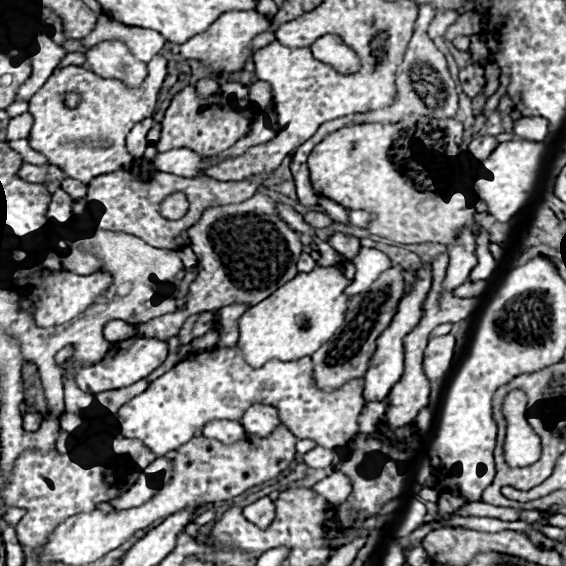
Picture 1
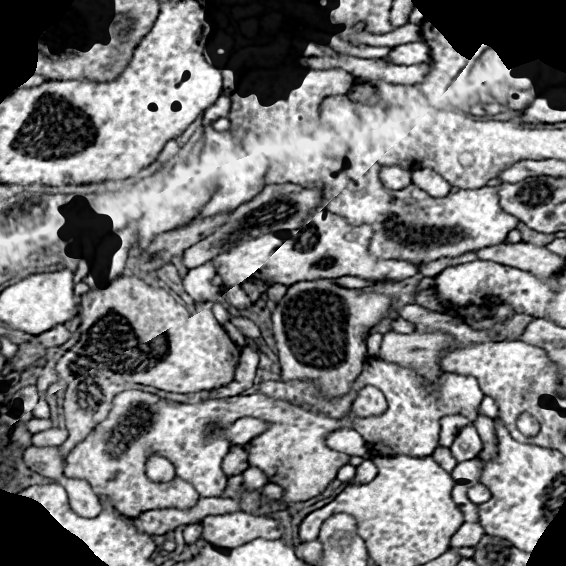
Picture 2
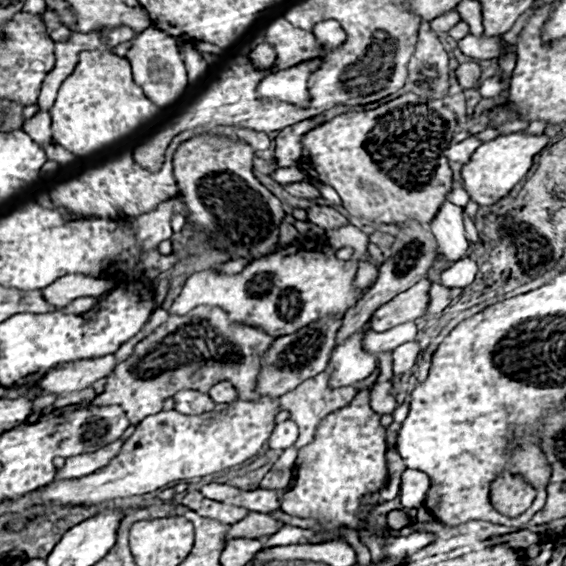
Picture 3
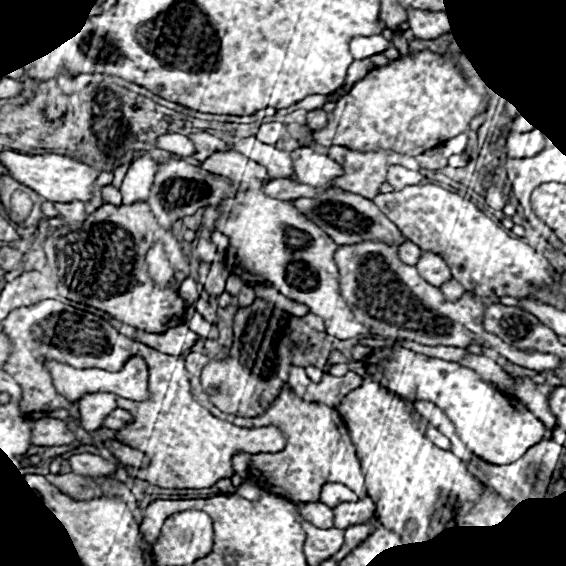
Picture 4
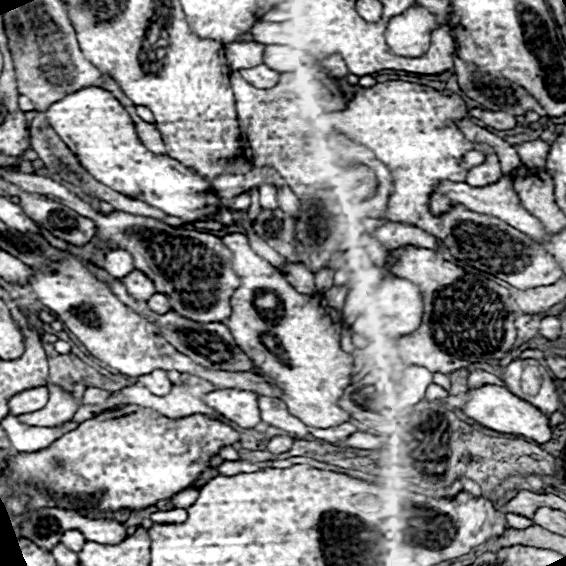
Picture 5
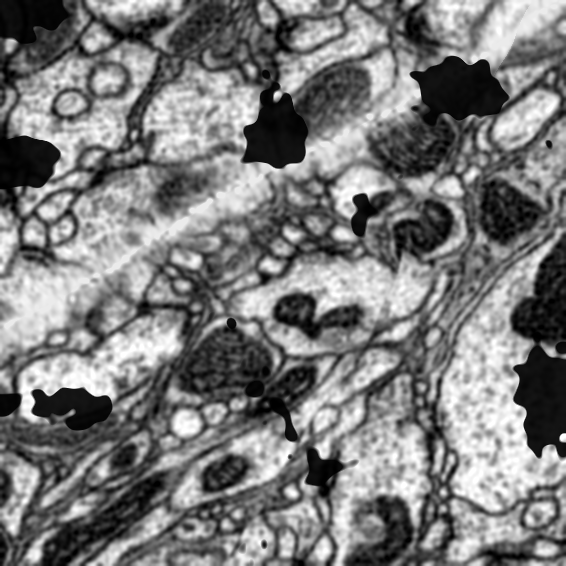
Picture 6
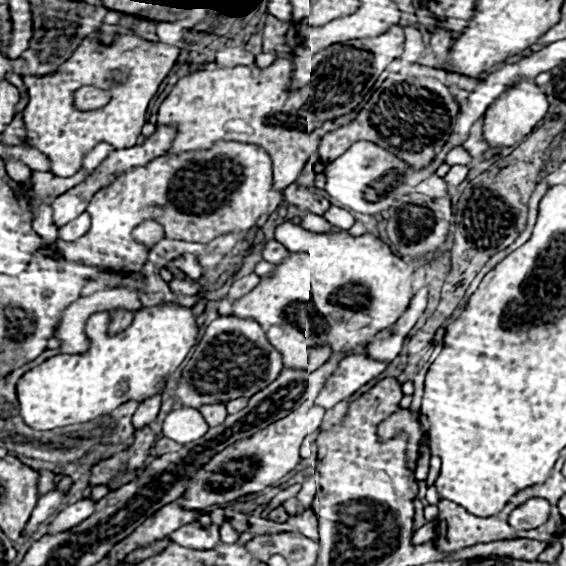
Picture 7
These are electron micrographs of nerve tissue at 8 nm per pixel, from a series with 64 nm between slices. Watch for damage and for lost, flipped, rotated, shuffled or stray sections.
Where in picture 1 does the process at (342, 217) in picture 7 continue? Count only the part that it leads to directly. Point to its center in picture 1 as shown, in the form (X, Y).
(370, 262)

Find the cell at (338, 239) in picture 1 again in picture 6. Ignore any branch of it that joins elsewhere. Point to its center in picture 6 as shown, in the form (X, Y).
(319, 226)

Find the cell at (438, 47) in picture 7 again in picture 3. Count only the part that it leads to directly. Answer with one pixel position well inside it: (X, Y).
(468, 75)

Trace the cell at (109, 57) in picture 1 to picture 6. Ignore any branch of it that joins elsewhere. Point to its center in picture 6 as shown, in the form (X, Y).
(108, 79)

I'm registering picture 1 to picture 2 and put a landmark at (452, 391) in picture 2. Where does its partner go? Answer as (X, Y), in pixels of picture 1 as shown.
(98, 252)

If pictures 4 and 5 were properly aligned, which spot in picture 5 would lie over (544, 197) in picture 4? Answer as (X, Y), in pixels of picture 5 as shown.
(15, 345)

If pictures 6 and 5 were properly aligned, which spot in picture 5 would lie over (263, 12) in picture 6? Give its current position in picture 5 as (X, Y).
(536, 145)

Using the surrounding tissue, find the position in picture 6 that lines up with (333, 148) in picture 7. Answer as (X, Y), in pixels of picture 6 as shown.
(333, 162)

